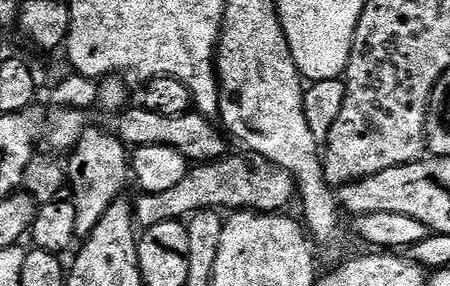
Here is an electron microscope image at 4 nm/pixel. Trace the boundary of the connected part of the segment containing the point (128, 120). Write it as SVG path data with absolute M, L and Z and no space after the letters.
M135 104L135 107L133 106L114 115L115 127L113 127L113 133L128 148L169 146L177 148L179 152L195 164L214 162L228 153L228 139L225 137L224 131L218 125L215 127L211 123L214 121L206 114L192 112L181 116L161 116L161 112L149 112L143 109L142 105Z

